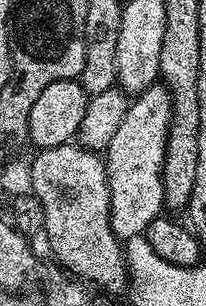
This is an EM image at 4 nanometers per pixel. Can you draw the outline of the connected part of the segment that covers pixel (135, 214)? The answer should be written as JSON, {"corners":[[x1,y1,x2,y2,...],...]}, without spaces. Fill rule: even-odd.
{"corners":[[156,83,133,98,124,119,115,134,112,135,109,147,104,151,106,177,109,179,110,222,113,233,121,241,145,234,150,222,163,214,166,204,163,195,162,169,163,161,166,158,167,131,170,128,170,119,170,92,167,91,165,84]]}

